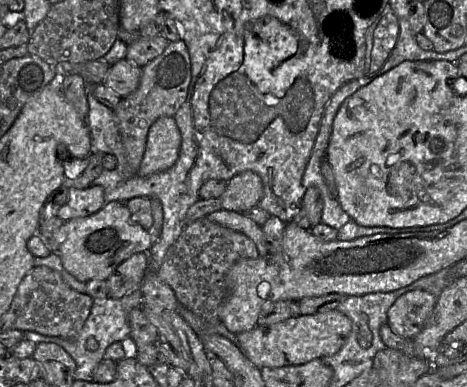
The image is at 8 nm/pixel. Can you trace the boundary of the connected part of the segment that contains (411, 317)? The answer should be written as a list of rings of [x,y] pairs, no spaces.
[[[412,290],[401,295],[388,309],[389,326],[399,336],[412,339],[423,329],[436,300],[433,294],[423,290]]]

